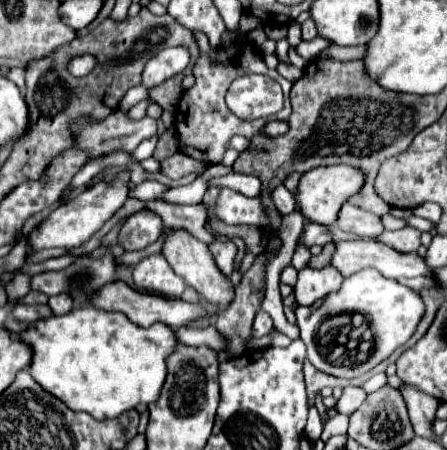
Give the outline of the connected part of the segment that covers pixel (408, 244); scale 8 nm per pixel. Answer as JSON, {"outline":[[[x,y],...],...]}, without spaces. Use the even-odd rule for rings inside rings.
{"outline":[[[404,226],[402,230],[394,230],[394,232],[384,232],[378,236],[380,242],[392,246],[398,252],[416,252],[420,248],[420,230],[412,228],[412,226]]]}

